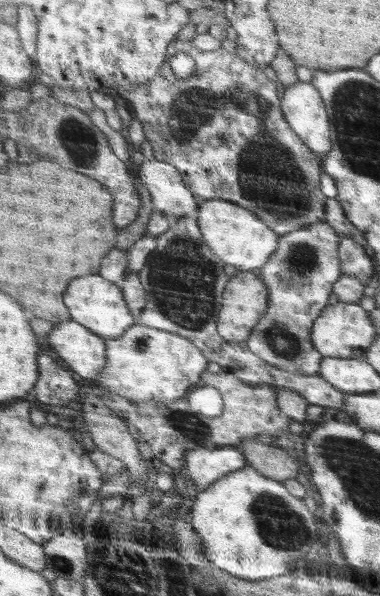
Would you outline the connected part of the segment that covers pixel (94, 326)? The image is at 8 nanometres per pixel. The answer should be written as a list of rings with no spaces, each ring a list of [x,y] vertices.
[[[89,275],[73,281],[73,287],[69,287],[69,295],[65,295],[65,301],[72,311],[72,319],[85,324],[89,329],[97,332],[105,338],[120,338],[122,335],[138,323],[136,315],[125,297],[124,288],[115,285],[113,280],[105,279],[102,275]]]

